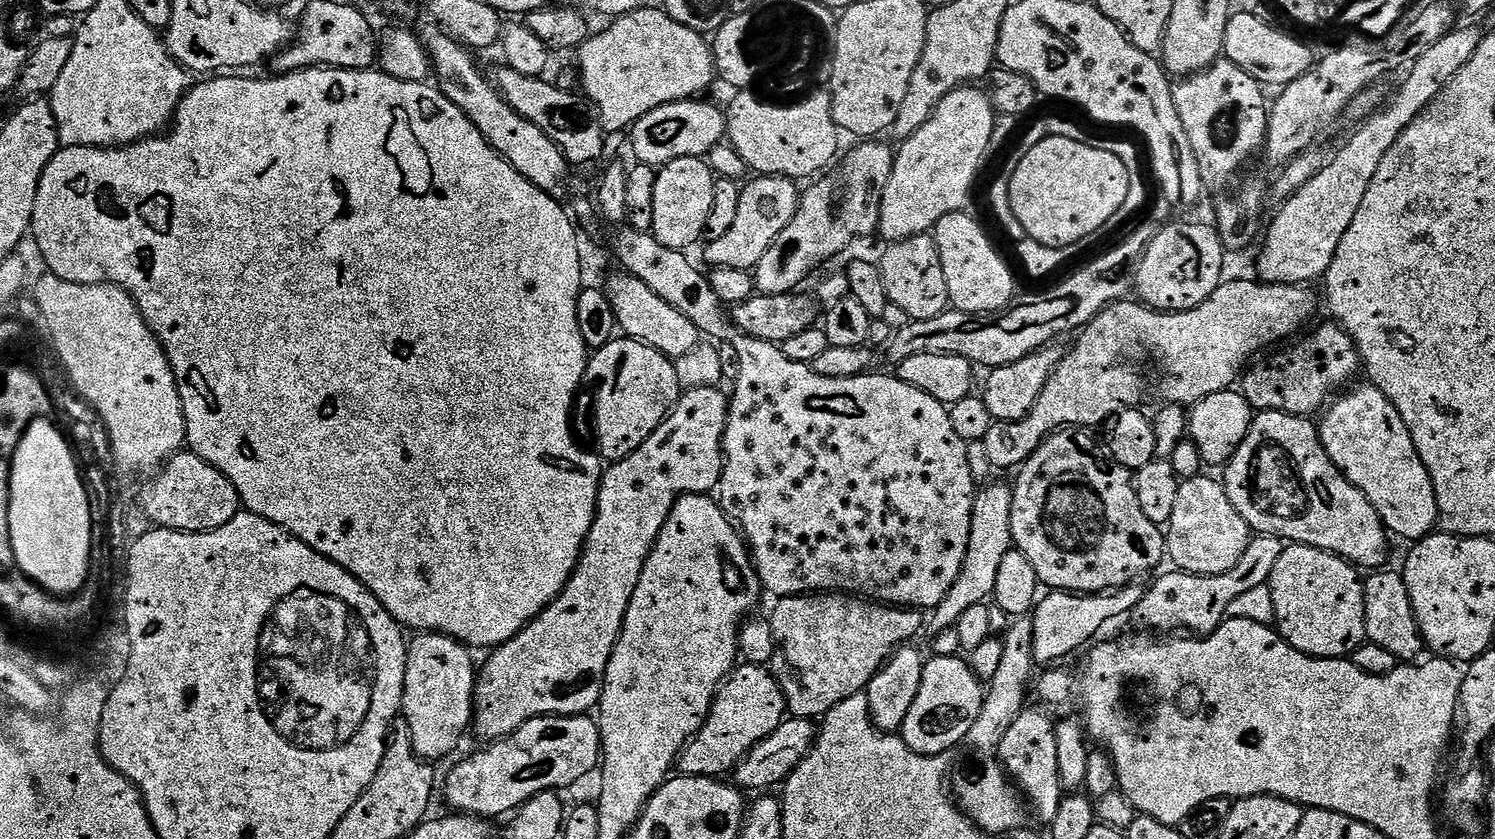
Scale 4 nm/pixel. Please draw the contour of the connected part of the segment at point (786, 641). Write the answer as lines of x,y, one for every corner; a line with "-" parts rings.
852,594
785,596
775,603
776,609
770,613
776,643
774,675
784,692
787,711
797,720
823,718
831,708
838,706
838,702
864,692
891,656
900,648
911,645
920,627
926,624
923,611
869,602

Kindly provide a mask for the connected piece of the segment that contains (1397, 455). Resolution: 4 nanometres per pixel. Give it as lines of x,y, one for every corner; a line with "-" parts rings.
1364,382
1361,388
1353,387
1345,391
1339,398
1331,401
1330,407
1323,413
1324,421
1319,421
1320,441
1326,454
1338,466
1338,470
1351,484
1378,510
1384,527
1393,537
1401,536
1407,542
1423,540
1437,531
1440,522
1438,498
1434,494
1434,482
1422,462
1418,458
1418,450
1414,446
1414,438
1410,438
1410,430
1406,430
1406,422
1402,422
1402,414
1394,410
1394,402
1382,394
1376,385

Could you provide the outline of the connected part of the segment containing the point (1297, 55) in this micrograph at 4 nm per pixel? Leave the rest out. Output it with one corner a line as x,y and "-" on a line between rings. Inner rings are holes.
1236,10
1229,15
1224,35
1223,55
1234,66
1246,70
1261,86
1283,86
1302,78
1314,63
1314,55
1300,40
1275,28
1275,23
1263,21
1254,14

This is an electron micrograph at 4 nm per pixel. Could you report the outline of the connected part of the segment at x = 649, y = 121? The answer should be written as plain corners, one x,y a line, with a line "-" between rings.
704,98
679,100
650,110
650,114
632,125
630,135
632,152
636,155
635,159
642,164
663,166
678,158
704,158
710,150
714,150
714,146
725,139
726,112
723,107
715,108
714,105
707,104

